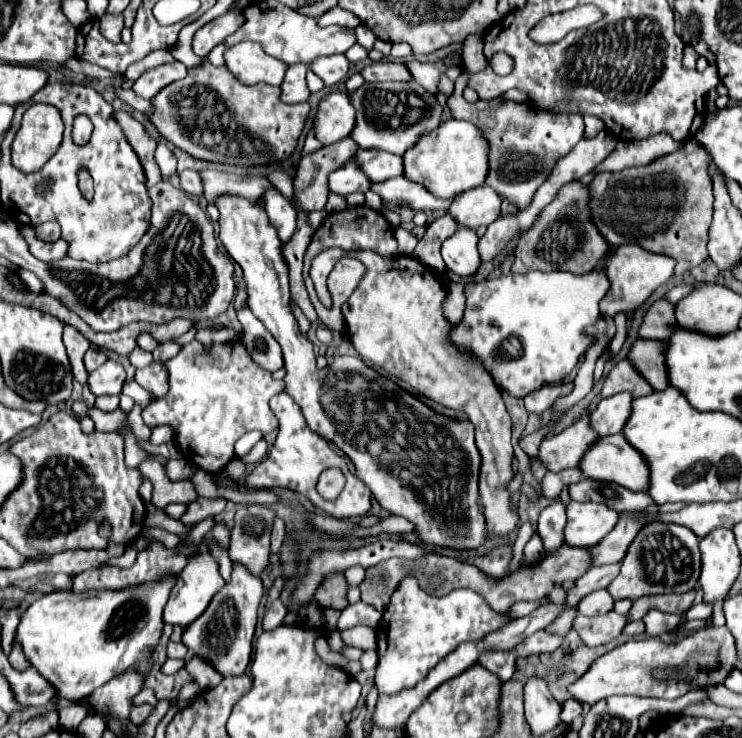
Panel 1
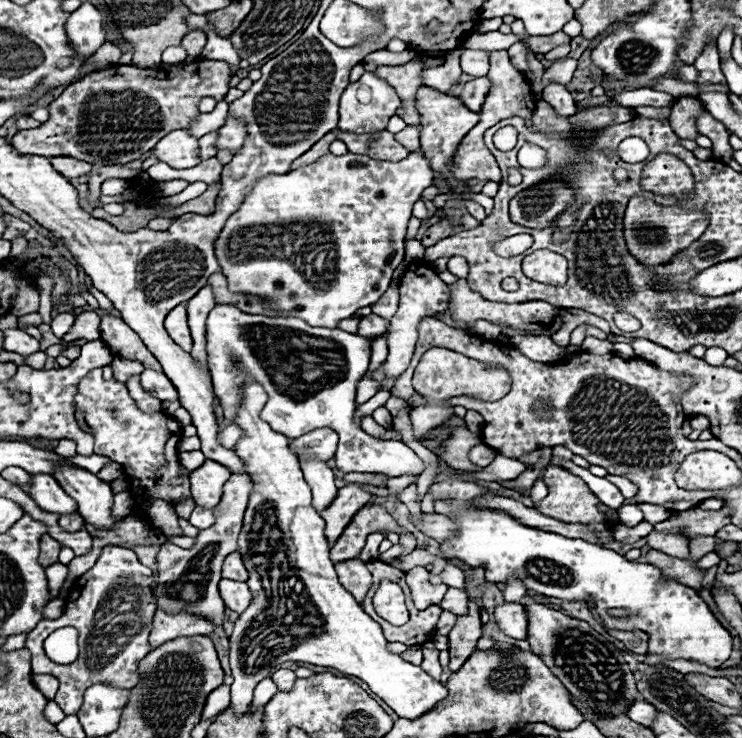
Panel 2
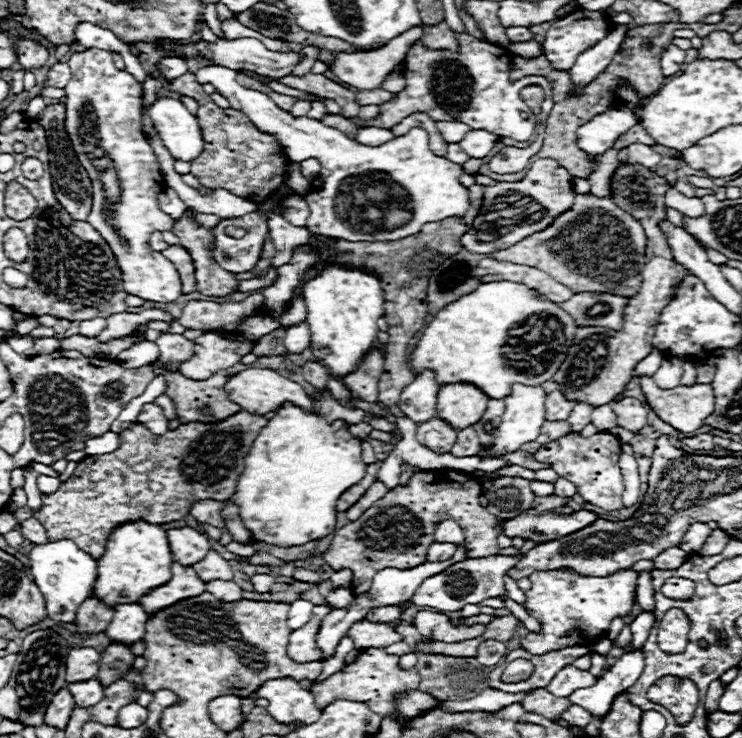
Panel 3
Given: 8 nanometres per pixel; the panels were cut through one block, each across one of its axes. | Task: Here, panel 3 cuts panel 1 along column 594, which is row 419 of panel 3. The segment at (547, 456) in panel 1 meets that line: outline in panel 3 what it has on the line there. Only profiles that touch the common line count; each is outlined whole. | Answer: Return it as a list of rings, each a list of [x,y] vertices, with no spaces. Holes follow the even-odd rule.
[[[434,418],[416,428],[416,440],[436,454],[450,452],[450,448],[454,446],[456,434],[458,434],[458,430],[450,428],[450,424],[440,418]]]

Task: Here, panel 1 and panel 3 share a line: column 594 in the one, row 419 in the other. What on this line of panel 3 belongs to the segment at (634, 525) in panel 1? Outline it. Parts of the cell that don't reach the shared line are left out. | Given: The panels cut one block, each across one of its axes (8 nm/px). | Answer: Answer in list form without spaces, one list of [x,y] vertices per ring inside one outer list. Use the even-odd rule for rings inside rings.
[[[554,390],[546,396],[546,420],[566,420],[574,404],[570,404],[566,398],[562,398],[562,392]]]

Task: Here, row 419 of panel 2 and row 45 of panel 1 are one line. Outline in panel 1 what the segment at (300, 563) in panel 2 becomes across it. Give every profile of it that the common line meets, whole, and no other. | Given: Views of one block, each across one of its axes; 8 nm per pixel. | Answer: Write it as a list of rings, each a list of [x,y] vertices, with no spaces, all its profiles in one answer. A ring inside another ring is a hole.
[[[240,42],[228,48],[224,60],[228,70],[246,86],[260,82],[280,86],[286,72],[286,64],[268,56],[256,42]]]

